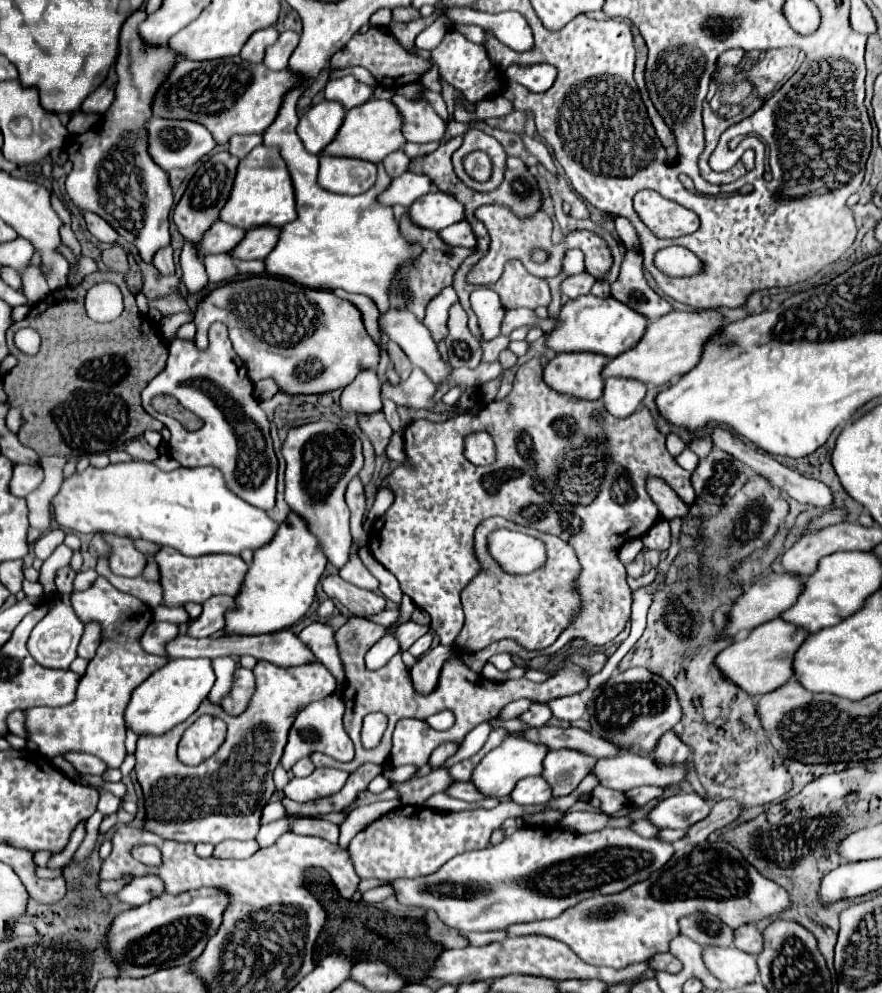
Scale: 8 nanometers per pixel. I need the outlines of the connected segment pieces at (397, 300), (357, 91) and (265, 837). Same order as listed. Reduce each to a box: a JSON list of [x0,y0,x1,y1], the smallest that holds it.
[[390,213,472,321],[324,75,372,109],[256,821,288,847]]

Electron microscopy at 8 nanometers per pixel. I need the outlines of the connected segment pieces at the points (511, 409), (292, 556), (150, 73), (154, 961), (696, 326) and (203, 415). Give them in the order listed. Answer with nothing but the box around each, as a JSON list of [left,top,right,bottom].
[[368,359,696,673],[224,513,326,635],[66,9,178,263],[102,889,228,977],[602,309,724,385],[140,329,278,511]]

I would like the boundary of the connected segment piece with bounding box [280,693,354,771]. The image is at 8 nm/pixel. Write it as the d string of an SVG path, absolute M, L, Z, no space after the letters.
M332 693L316 703L306 705L298 713L298 717L290 729L288 743L284 747L284 755L282 755L280 765L286 771L290 771L296 765L296 761L300 761L302 757L310 757L312 753L324 753L324 755L330 755L330 757L344 761L344 763L352 761L354 759L354 745L352 745L348 733L344 731L342 715L344 715L344 701L342 701L340 693Z

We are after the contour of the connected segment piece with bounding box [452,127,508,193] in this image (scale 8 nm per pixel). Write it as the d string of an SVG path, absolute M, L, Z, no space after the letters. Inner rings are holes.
M470 127L466 133L464 133L464 143L462 147L452 155L452 165L454 165L454 171L458 175L458 179L468 185L470 189L474 191L480 191L480 193L490 193L494 191L496 187L500 187L500 181L504 179L504 169L506 169L506 151L502 151L502 145L496 141L493 137L484 133L484 131L478 131L474 127ZM476 149L482 149L490 155L492 159L492 179L488 183L476 183L474 179L470 179L464 169L462 169L462 157L470 151L476 151Z

